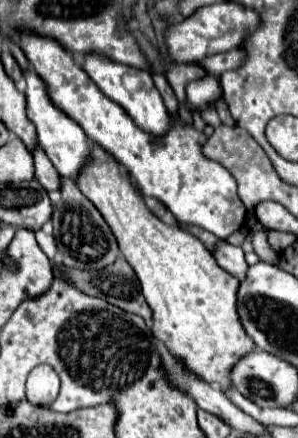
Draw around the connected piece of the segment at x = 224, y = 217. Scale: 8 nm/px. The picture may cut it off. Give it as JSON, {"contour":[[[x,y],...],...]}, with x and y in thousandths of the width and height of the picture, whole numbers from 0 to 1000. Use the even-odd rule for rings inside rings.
{"contour":[[[74,75],[67,112],[87,121],[128,176],[154,189],[168,231],[188,235],[188,244],[242,276],[255,276],[315,331],[342,336],[423,381],[430,400],[456,413],[456,427],[483,450],[517,450],[550,463],[597,509],[664,514],[718,532],[732,546],[765,546],[812,518],[826,473],[792,441],[792,413],[758,381],[678,354],[678,336],[691,326],[685,304],[658,299],[651,290],[617,290],[604,267],[577,267],[591,304],[564,308],[564,317],[510,317],[510,308],[483,308],[483,299],[470,299],[443,272],[430,272],[430,258],[403,240],[376,235],[322,199],[322,189],[309,189],[309,180],[295,180],[295,171],[255,153],[242,126],[188,103],[188,94]]]}

